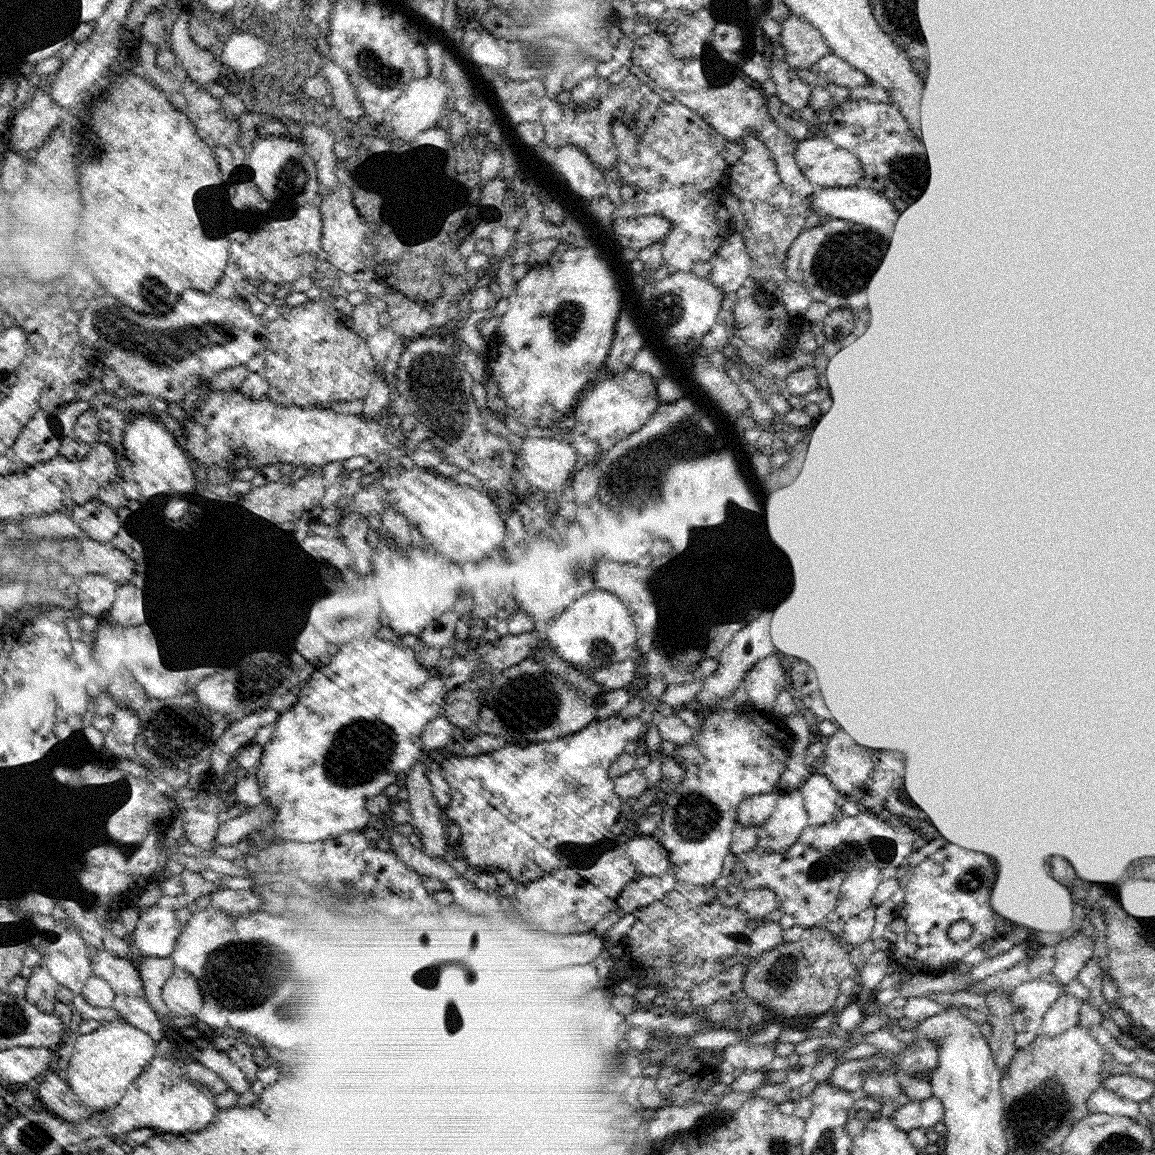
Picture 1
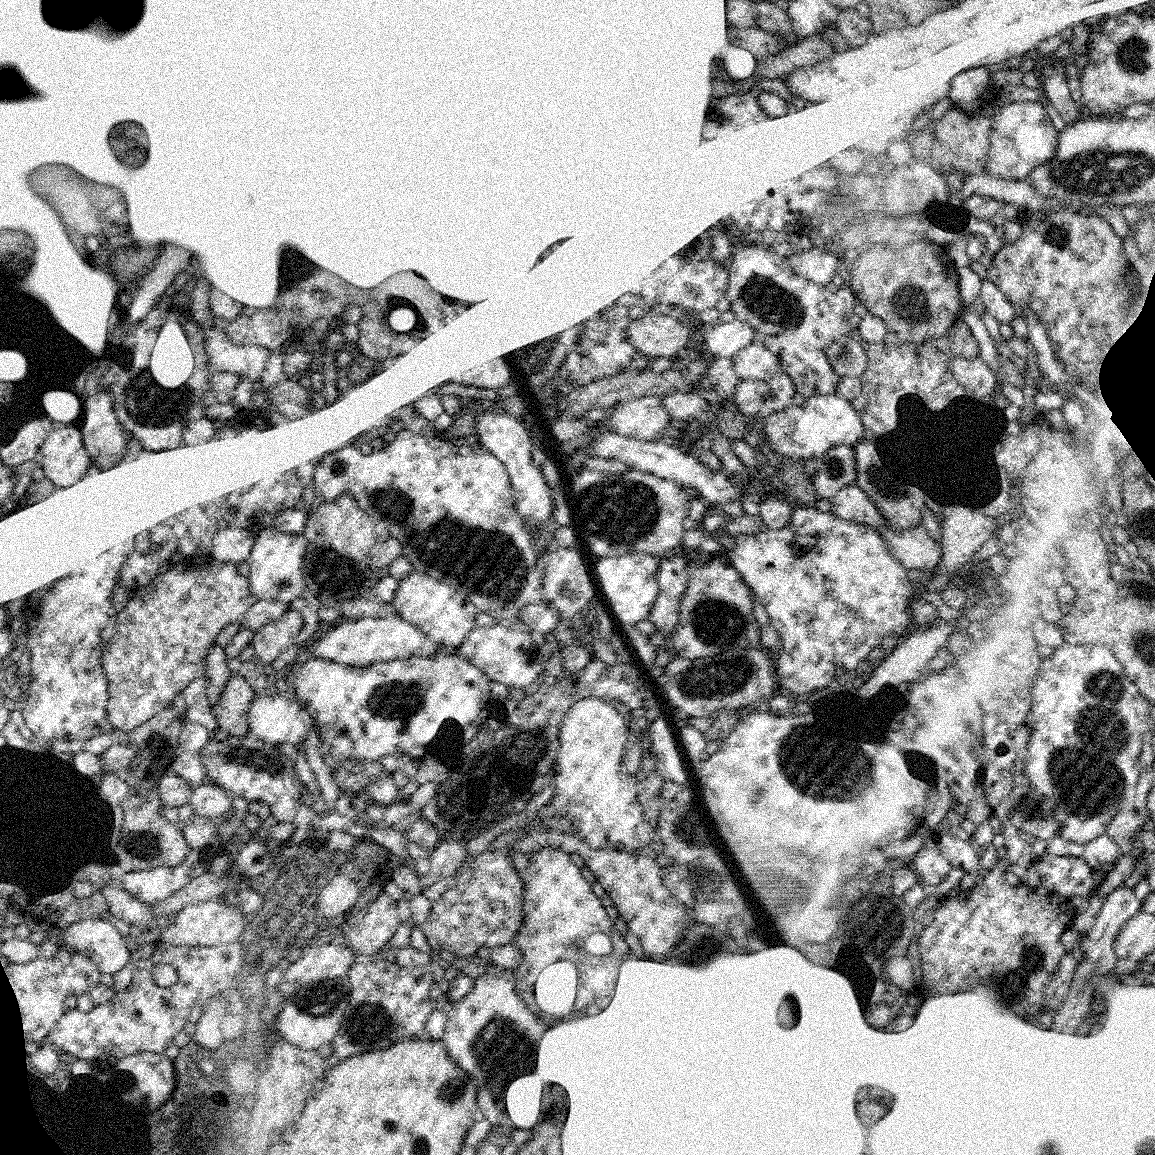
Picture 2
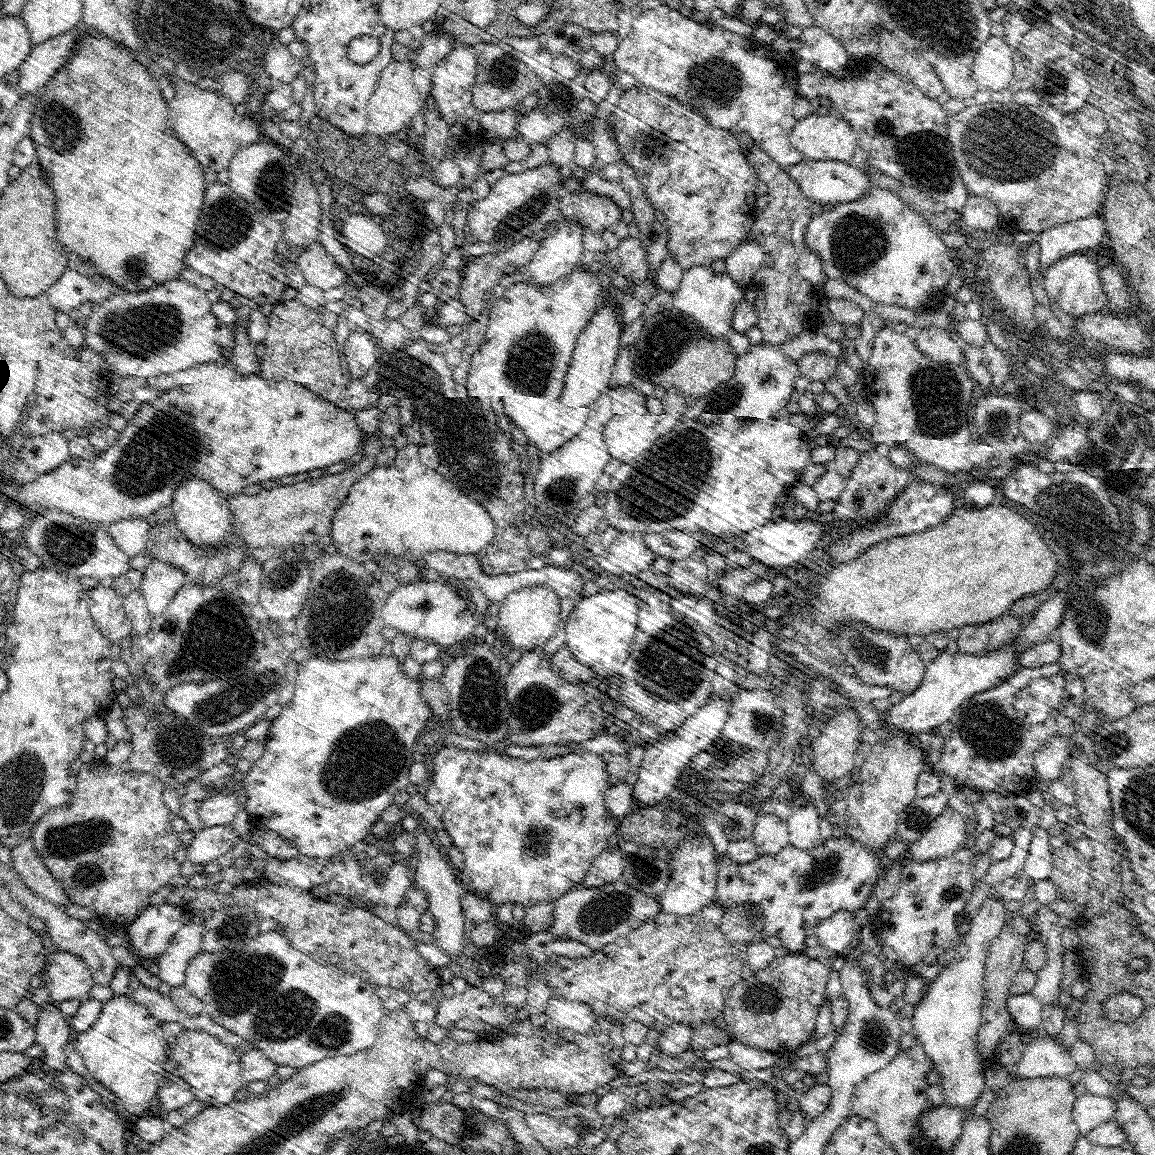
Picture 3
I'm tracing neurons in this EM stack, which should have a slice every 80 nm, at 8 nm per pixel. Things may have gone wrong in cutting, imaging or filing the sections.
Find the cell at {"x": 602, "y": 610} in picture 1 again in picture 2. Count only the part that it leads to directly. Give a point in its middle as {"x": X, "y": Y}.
{"x": 619, "y": 588}

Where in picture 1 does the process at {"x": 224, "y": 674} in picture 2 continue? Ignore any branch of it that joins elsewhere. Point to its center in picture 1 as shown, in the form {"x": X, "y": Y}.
{"x": 635, "y": 233}

